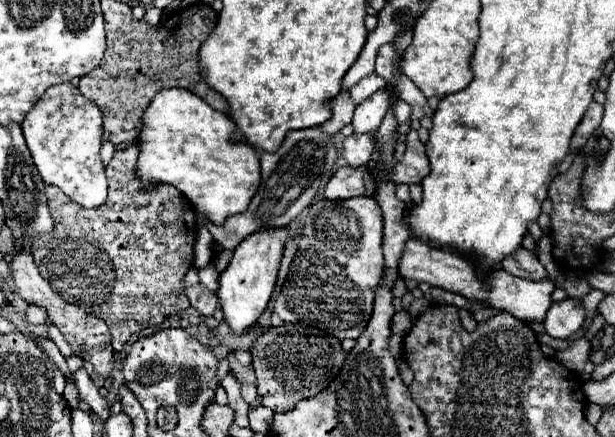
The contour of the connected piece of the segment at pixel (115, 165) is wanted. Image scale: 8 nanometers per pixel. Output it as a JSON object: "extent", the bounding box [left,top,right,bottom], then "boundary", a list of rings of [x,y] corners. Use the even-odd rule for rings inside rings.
{"extent":[33,145,197,351],"boundary":[[[137,145],[115,151],[107,165],[109,197],[97,209],[83,209],[73,199],[65,197],[61,189],[49,185],[47,199],[55,217],[55,231],[39,239],[33,249],[35,263],[41,275],[49,281],[51,289],[59,293],[63,301],[91,311],[109,325],[111,345],[115,351],[121,351],[133,333],[149,325],[159,325],[165,317],[189,307],[183,291],[183,277],[193,265],[193,241],[197,233],[195,211],[189,201],[171,185],[155,183],[143,187],[141,179],[137,177],[137,155]]]}

